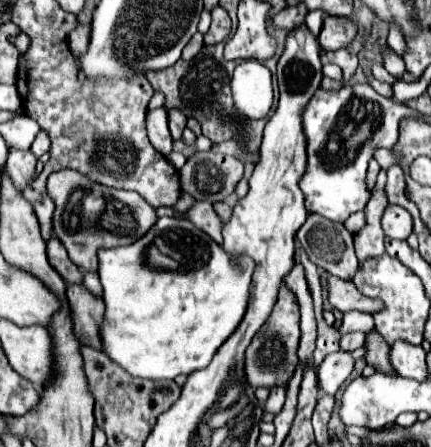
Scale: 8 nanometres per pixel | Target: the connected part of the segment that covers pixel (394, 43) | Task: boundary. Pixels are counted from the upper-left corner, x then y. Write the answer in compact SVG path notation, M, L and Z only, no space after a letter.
M392 23L390 25L387 44L397 54L399 54L399 56L403 56L403 54L406 52L406 43L404 41L400 27L396 23Z

